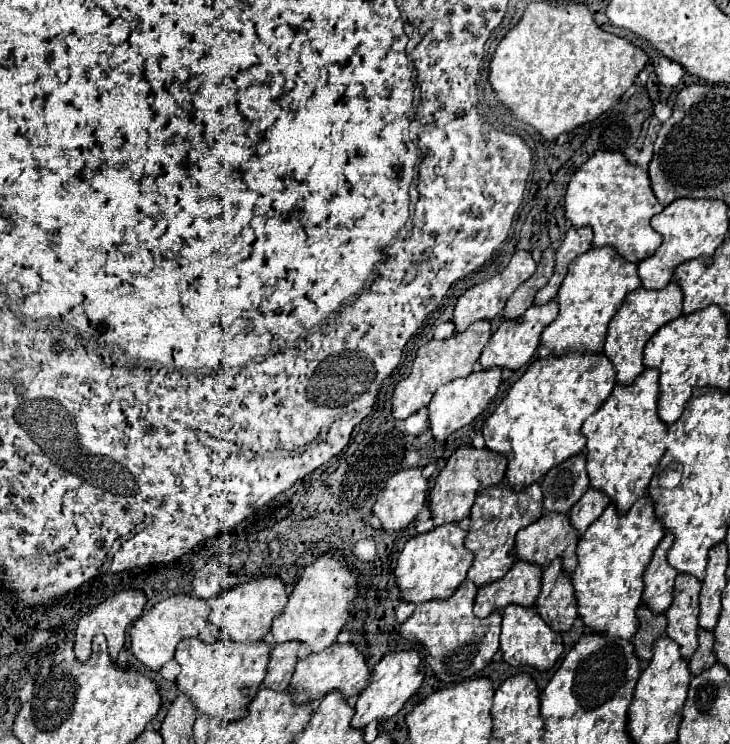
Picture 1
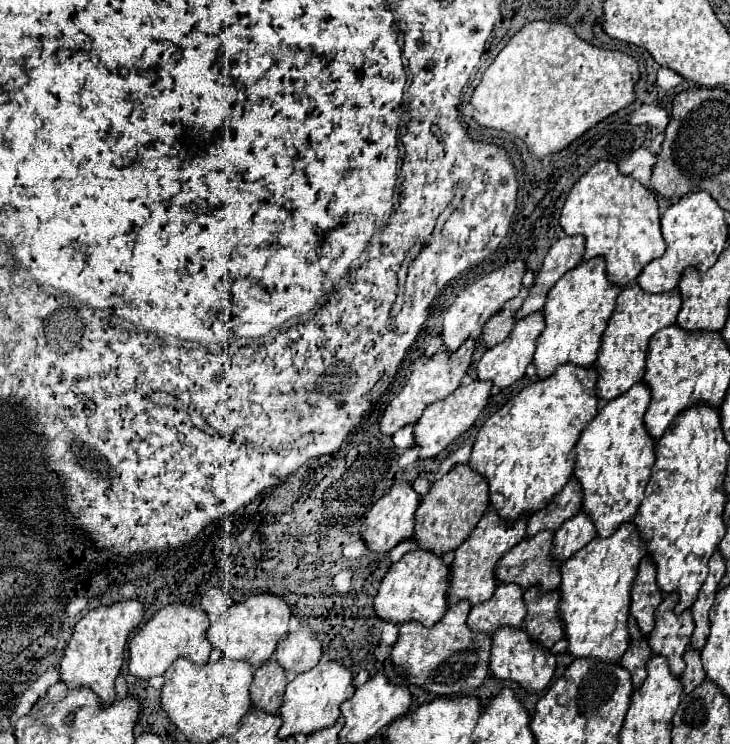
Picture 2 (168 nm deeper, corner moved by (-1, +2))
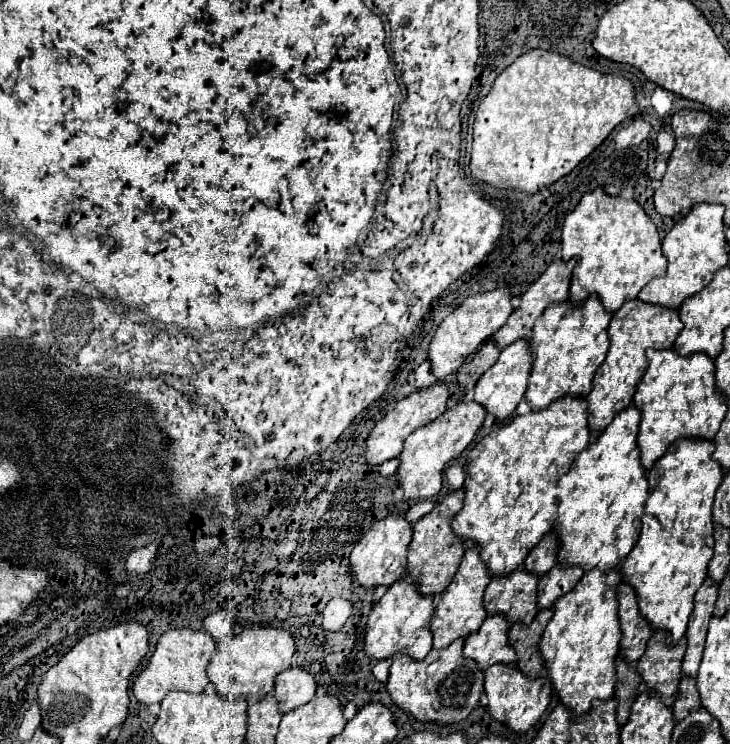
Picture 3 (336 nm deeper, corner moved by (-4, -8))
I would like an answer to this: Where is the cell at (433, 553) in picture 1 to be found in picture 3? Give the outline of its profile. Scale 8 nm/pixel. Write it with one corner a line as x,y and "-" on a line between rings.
405,580
395,582
395,586
391,586
385,592
385,596
373,606
367,618
365,646
363,646
365,654
371,660
387,660
401,652
411,660
423,660
433,644
433,636
429,632
429,622
431,616
435,614
433,610
435,610
433,596
421,596
415,584
409,584

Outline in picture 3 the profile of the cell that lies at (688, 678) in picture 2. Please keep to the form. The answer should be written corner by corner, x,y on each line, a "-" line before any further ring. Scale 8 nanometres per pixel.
683,678
679,684
679,694
677,700
673,704
673,716
675,720
683,720
685,716
689,716
691,712
701,708
701,700
697,696
697,688
695,688
695,680
693,678

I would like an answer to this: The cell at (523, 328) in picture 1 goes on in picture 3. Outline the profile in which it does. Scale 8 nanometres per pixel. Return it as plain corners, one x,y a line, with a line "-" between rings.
527,340
509,344
507,348
501,350
499,360
477,380
473,400
477,404
481,404
489,414
493,414
497,422
503,422
507,416
511,416
515,412
515,408
523,400
529,368
531,368
531,352
527,352

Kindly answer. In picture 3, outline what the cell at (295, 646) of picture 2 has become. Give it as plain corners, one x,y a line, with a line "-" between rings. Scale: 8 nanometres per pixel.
289,668
287,672
279,674
279,680
275,680
275,700
279,704
279,712
287,714
311,700
315,696
317,684
307,674
307,670
301,668

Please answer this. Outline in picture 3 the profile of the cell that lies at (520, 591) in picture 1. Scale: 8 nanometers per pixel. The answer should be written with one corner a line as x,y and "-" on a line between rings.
489,616
483,626
465,640
463,656
475,660
483,670
493,664
511,666
515,662
515,650
507,648
507,624
503,624
499,616

